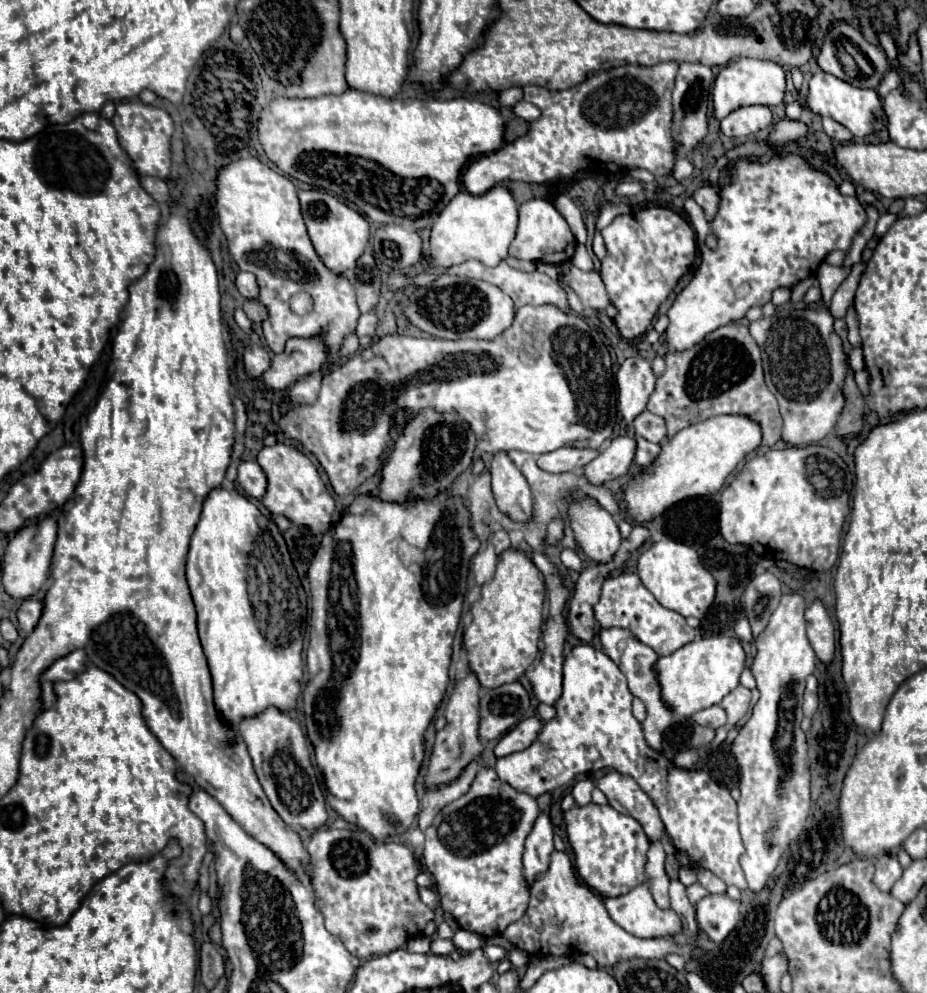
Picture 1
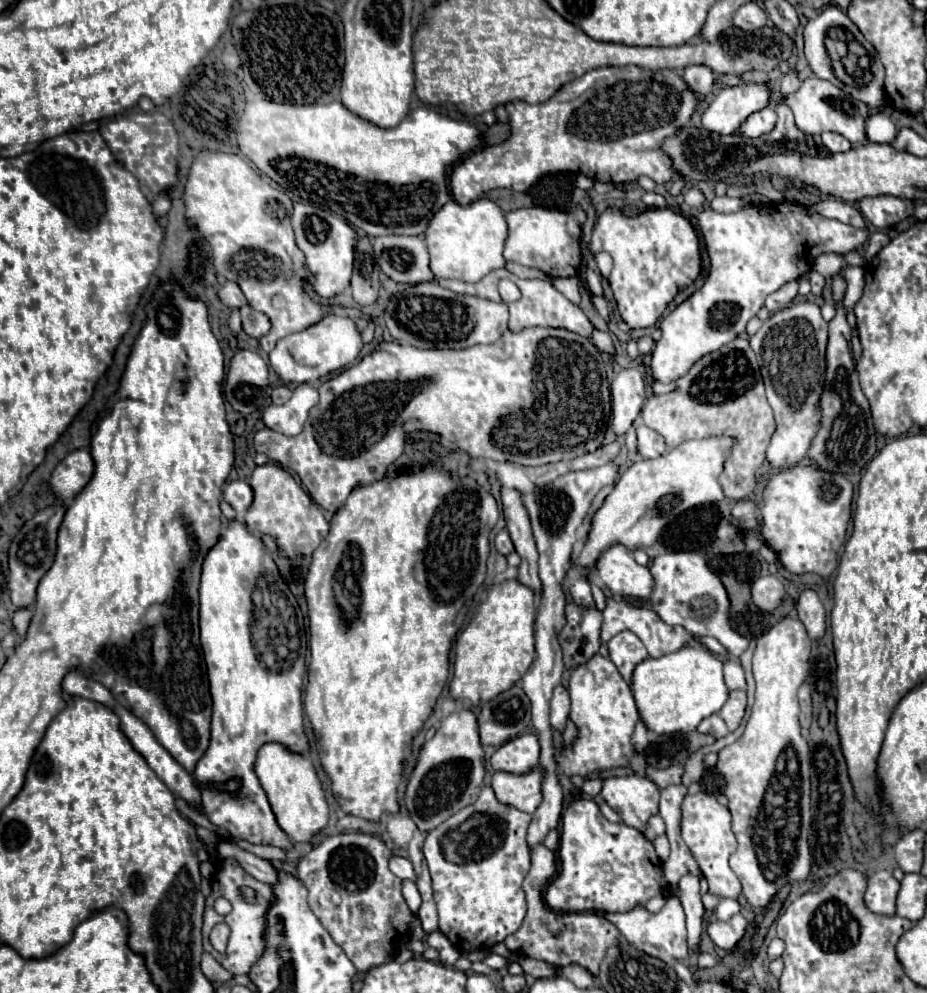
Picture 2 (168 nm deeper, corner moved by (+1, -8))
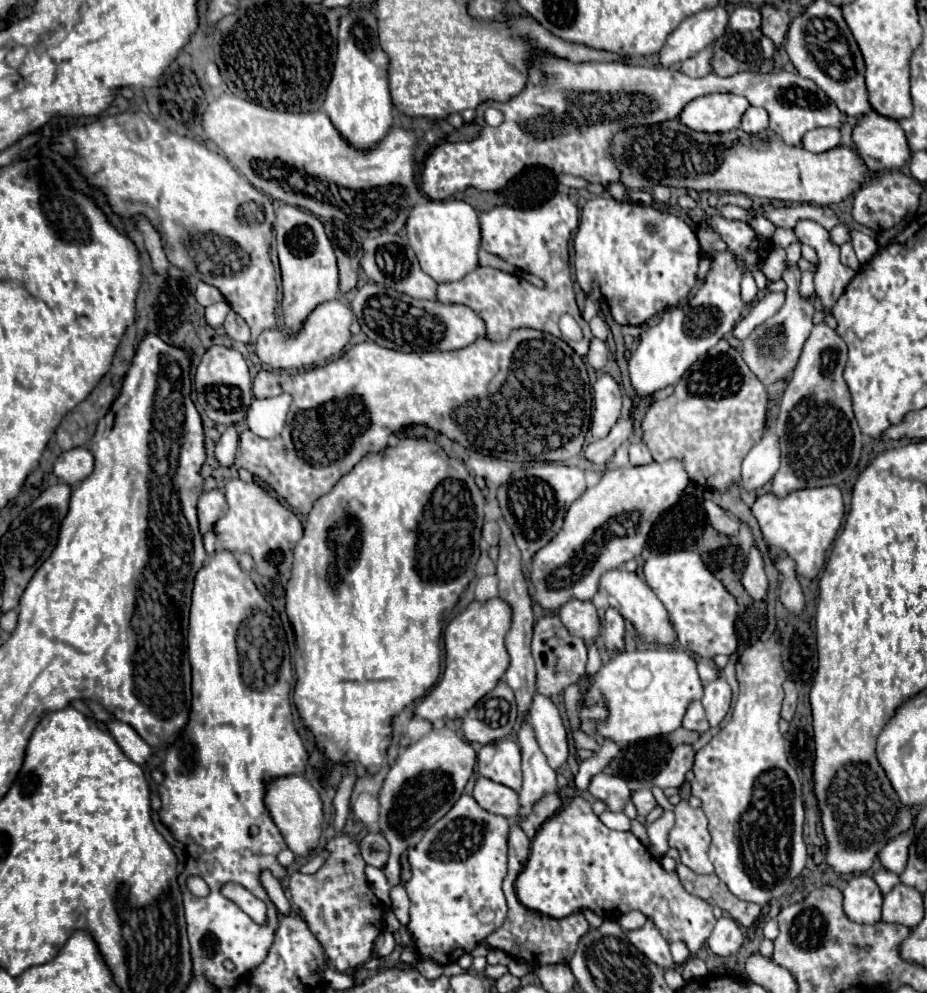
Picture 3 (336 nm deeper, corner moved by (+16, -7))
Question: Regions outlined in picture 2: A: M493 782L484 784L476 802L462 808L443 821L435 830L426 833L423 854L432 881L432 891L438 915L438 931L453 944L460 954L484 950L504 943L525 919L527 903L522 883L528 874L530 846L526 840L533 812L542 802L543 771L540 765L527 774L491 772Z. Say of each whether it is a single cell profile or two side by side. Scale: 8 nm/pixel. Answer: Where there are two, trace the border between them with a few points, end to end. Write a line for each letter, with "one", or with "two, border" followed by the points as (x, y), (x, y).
A: two, border (488, 782), (494, 791), (494, 796), (501, 803), (512, 805), (526, 813), (532, 814)

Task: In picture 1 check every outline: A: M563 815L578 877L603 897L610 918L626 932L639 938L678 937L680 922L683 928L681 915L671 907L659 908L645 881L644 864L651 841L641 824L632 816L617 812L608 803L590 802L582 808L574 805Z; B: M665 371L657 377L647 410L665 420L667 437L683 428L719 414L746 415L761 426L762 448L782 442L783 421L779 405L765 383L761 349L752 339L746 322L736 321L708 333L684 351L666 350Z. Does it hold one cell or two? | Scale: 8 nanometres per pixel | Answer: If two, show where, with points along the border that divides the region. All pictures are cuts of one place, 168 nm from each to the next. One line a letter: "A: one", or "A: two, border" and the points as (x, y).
A: two, border (644, 881), (623, 894), (603, 897)
B: one

